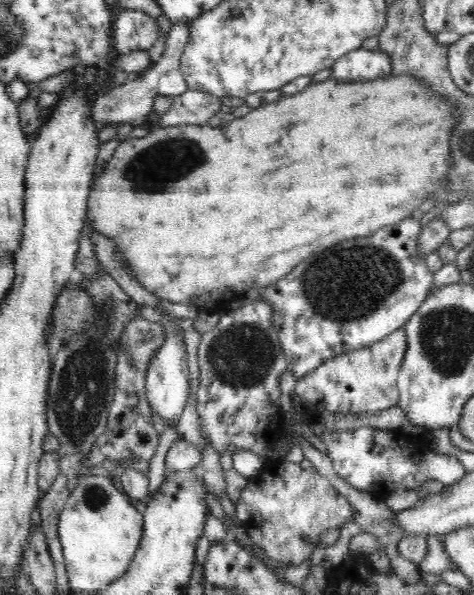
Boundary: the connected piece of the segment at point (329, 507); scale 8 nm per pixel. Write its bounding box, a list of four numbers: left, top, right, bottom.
[234,459,355,566]

